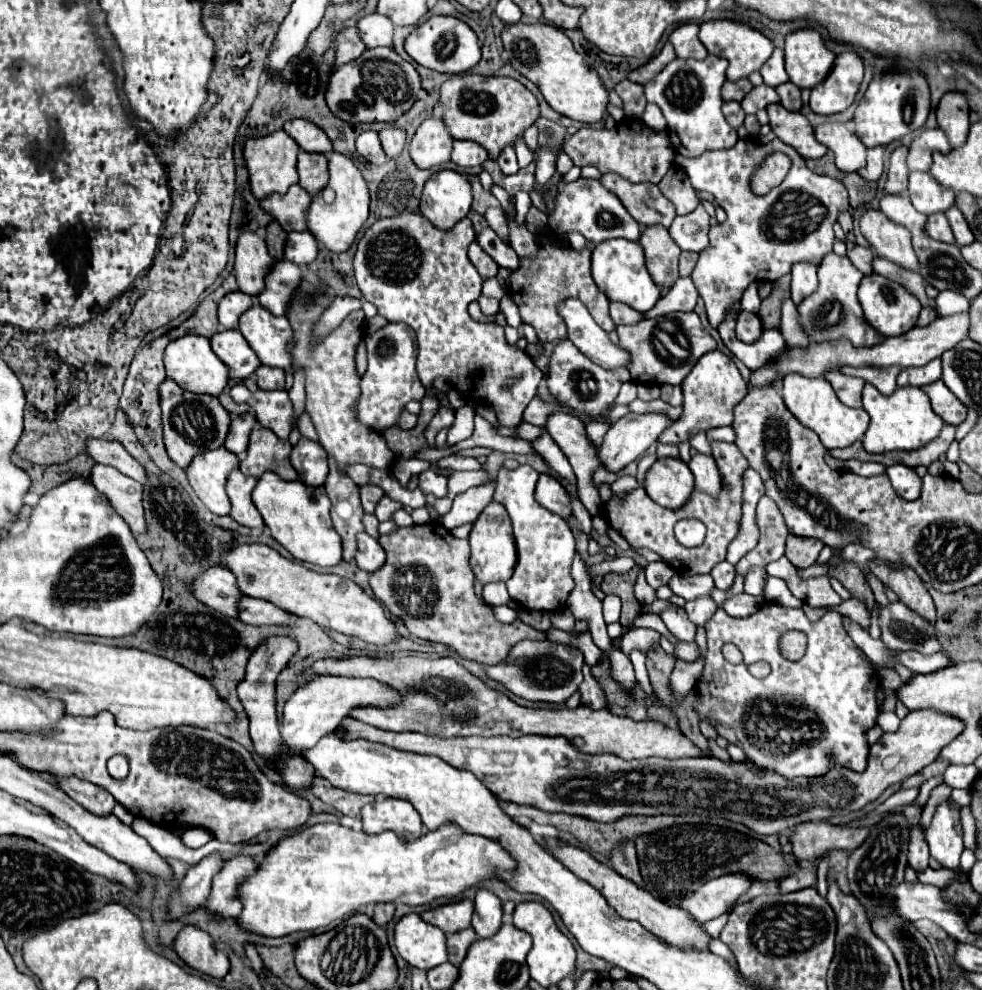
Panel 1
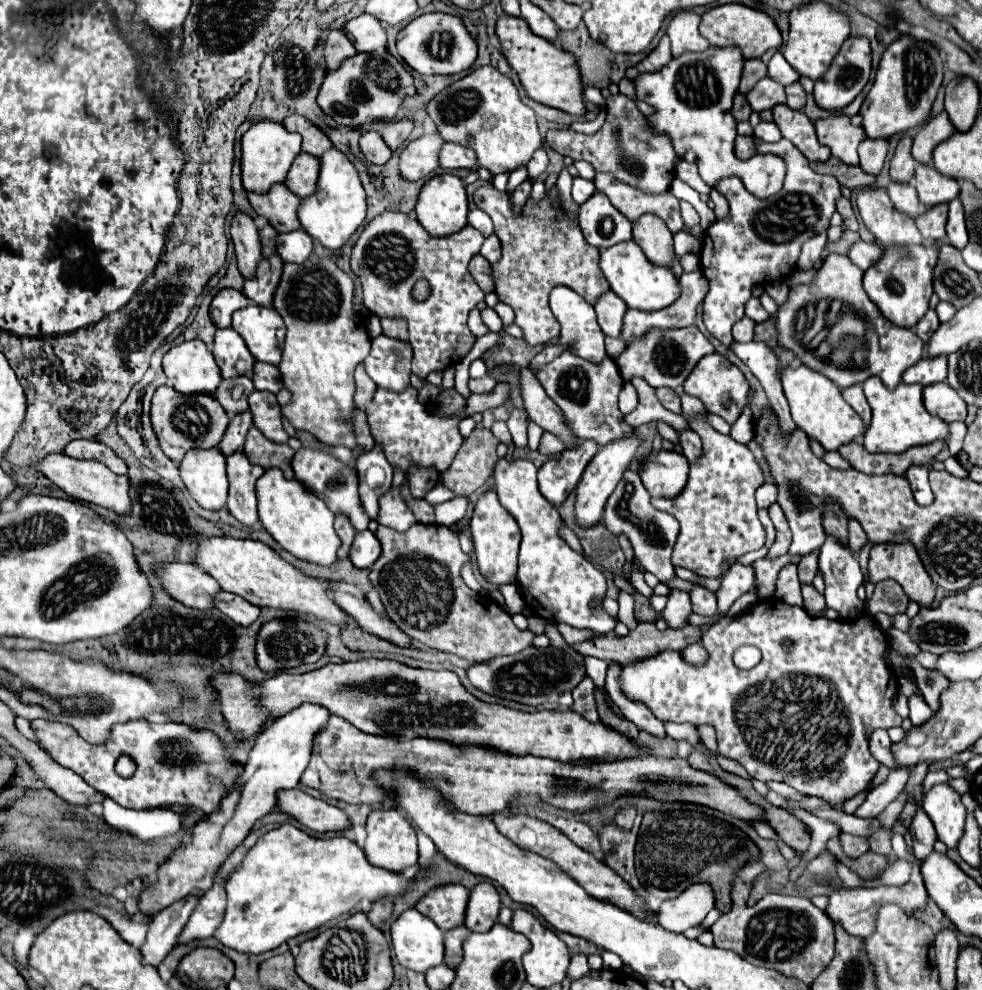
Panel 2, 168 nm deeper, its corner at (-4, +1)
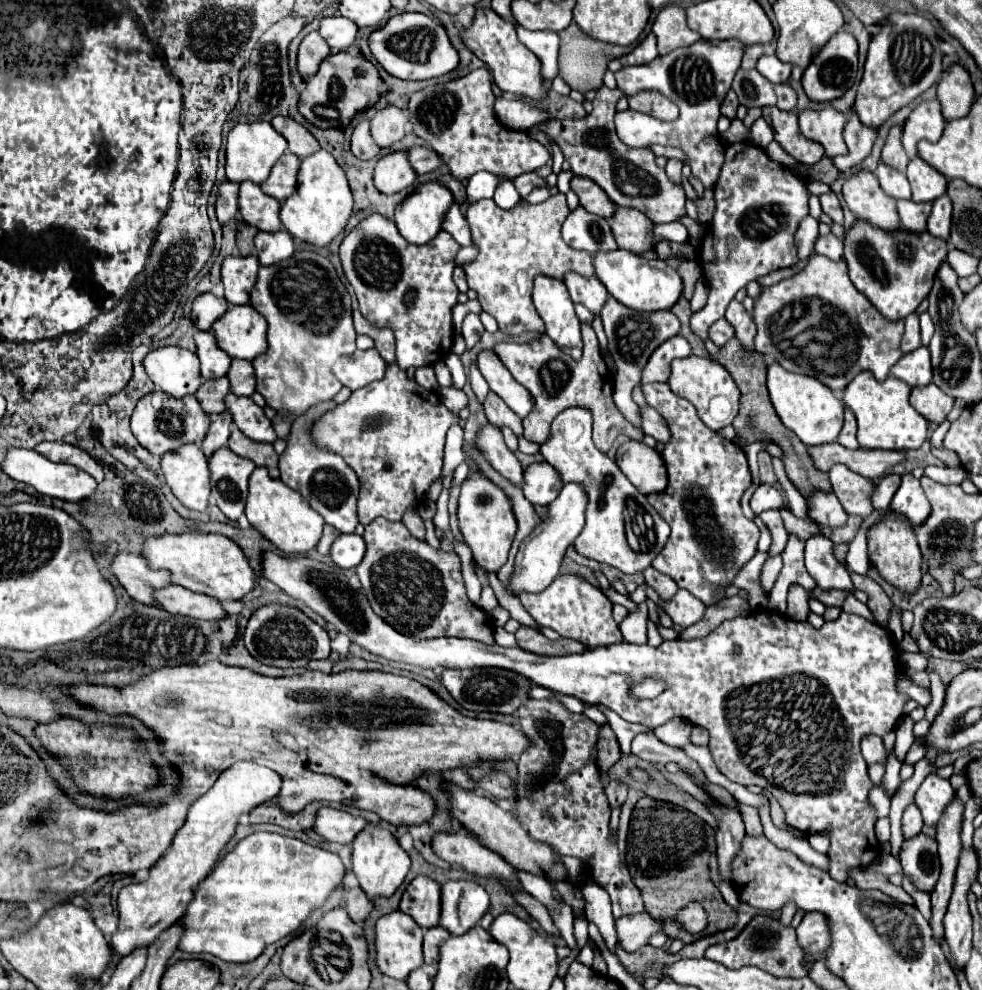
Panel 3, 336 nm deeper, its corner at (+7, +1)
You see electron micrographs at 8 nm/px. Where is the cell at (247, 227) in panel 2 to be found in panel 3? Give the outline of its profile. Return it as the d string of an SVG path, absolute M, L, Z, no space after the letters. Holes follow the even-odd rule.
M225 180L219 186L219 196L217 196L217 220L221 222L221 226L225 226L227 222L231 222L235 218L235 214L239 212L237 208L237 192L239 192L239 184Z

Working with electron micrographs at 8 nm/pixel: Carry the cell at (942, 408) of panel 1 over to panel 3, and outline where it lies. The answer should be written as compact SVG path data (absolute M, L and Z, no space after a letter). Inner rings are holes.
M933 382L925 388L911 390L911 406L929 422L941 424L953 408L953 398L941 392Z

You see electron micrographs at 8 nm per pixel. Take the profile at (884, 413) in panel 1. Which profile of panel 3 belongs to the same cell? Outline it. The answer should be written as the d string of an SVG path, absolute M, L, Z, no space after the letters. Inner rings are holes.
M861 372L859 376L855 376L847 390L845 390L845 398L843 402L853 410L855 418L857 418L857 424L859 424L859 430L857 430L857 442L861 448L881 448L881 450L911 450L911 448L919 448L925 440L927 440L927 420L917 414L913 410L913 406L909 404L909 392L911 388L907 384L903 384L901 380L897 378L887 378L885 382L877 382L873 378L871 372Z

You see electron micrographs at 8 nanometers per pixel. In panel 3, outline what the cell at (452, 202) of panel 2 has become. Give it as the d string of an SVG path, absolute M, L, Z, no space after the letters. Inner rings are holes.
M441 182L419 184L395 210L393 222L411 244L427 244L441 230L441 220L449 212L453 194Z

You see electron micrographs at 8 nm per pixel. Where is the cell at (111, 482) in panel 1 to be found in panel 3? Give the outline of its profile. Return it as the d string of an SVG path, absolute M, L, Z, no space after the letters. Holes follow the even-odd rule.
M13 448L9 450L5 462L1 464L1 470L11 476L13 480L25 482L33 488L37 488L37 492L47 494L51 498L59 498L59 500L67 500L67 502L79 502L89 498L95 488L97 488L97 480L93 480L93 476L89 476L87 472L81 472L79 468L73 468L69 464L61 464L61 462L51 462L45 456L41 456L35 450L25 450L25 448Z

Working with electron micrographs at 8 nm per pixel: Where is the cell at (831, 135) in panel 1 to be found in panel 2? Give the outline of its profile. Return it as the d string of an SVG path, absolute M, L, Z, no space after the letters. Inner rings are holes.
M836 114L814 122L818 142L832 150L832 156L840 158L846 164L858 164L858 144L866 138L862 126L854 126L850 116Z

